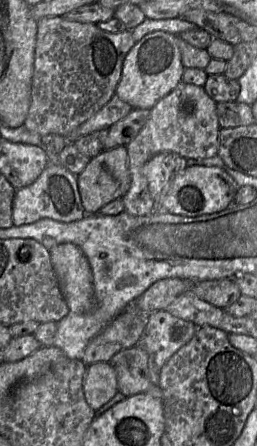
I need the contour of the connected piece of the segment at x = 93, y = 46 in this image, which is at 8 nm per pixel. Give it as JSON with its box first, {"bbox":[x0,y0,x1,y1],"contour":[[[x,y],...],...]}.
{"bbox":[23,16,136,137],"contour":[[[62,16],[41,18],[36,23],[31,105],[23,126],[40,136],[55,134],[67,137],[116,94],[125,57],[136,41],[129,30],[109,33],[101,30],[97,24],[69,21]]]}

